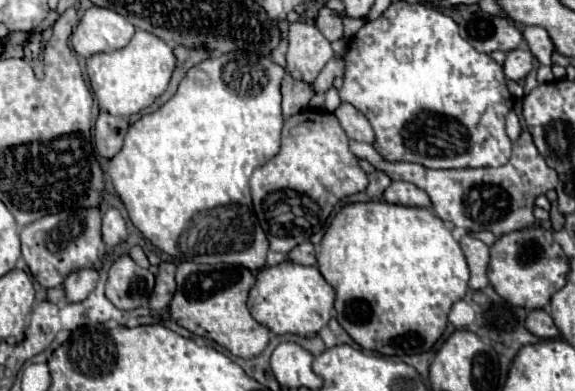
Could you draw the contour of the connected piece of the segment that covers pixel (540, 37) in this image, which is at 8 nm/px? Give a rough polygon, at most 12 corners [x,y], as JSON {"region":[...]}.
{"region":[[523,27],[531,53],[551,51],[551,37],[543,27]]}

